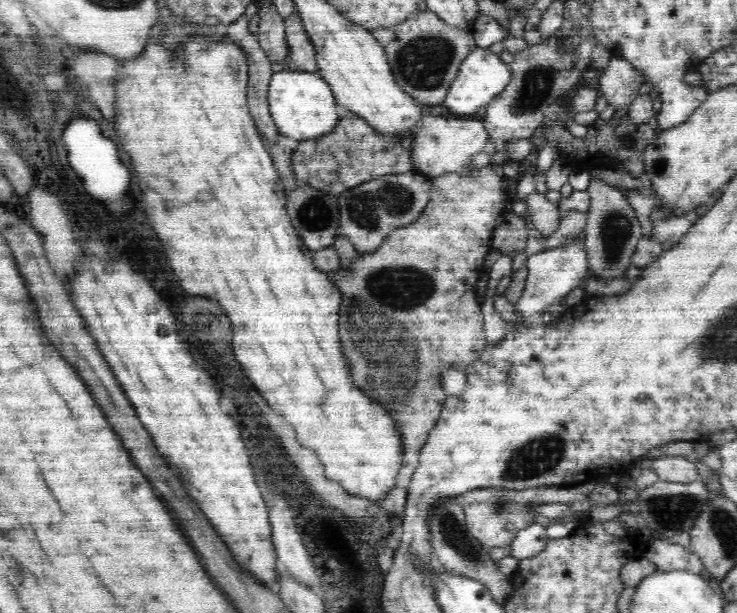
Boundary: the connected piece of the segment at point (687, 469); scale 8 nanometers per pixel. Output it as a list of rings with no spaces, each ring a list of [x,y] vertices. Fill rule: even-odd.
[[[662,456],[652,460],[649,466],[660,481],[688,483],[700,479],[696,463],[684,456]]]

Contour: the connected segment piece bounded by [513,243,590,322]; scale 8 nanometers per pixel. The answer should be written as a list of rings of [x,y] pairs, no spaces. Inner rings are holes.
[[[570,243],[559,247],[549,248],[538,254],[527,258],[528,276],[525,282],[522,296],[513,305],[513,312],[519,322],[527,318],[538,317],[545,313],[546,308],[551,304],[558,303],[574,287],[583,285],[584,280],[589,276],[588,253],[582,243]]]

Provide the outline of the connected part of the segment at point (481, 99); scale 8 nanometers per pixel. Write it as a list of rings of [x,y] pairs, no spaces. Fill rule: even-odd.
[[[476,48],[465,58],[460,66],[457,78],[453,80],[441,106],[450,108],[456,114],[472,114],[478,108],[490,104],[501,94],[512,78],[512,69],[509,64],[500,59],[500,54],[492,53],[488,48]]]

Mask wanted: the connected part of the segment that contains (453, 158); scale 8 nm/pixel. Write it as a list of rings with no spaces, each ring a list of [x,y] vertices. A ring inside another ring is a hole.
[[[428,116],[426,120],[421,120],[417,134],[412,135],[413,171],[425,175],[428,179],[448,172],[464,172],[470,156],[478,154],[488,141],[487,130],[480,120]]]

